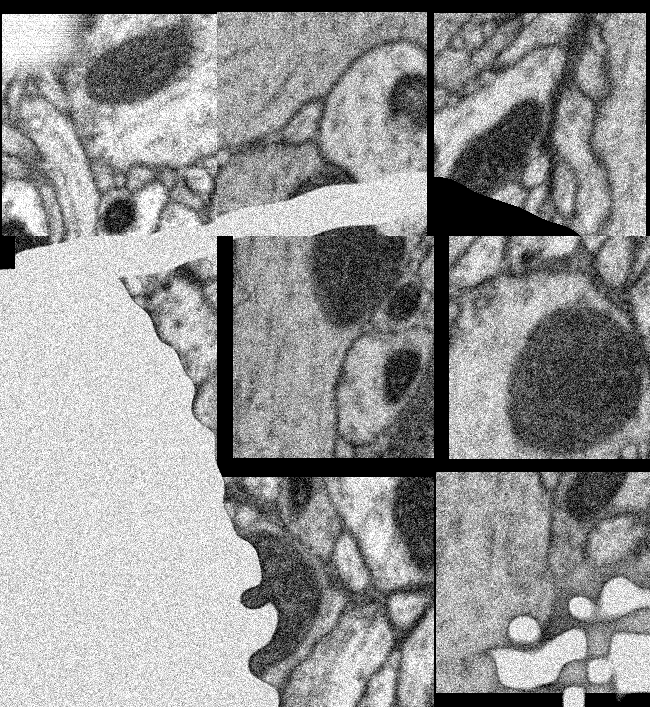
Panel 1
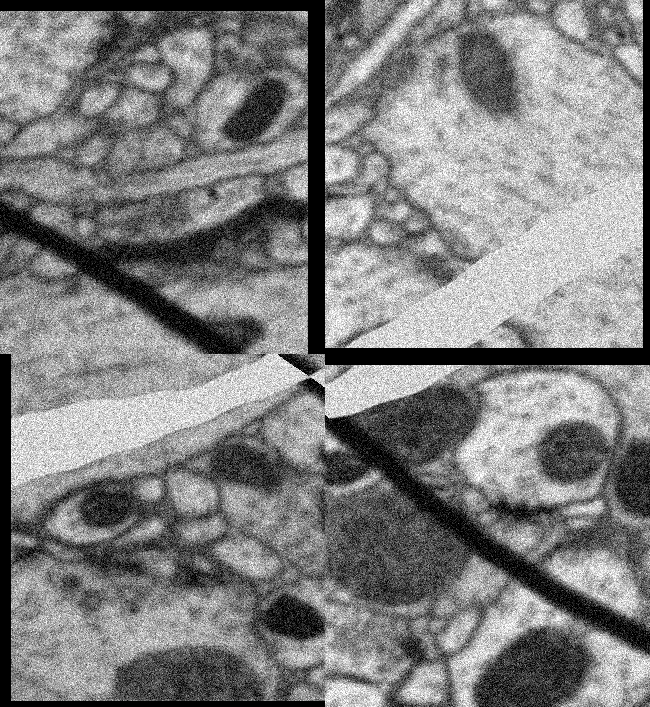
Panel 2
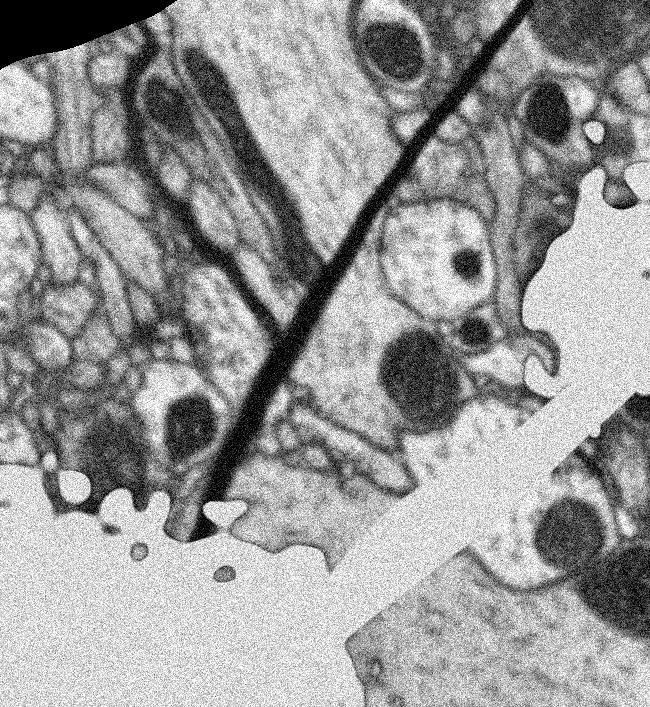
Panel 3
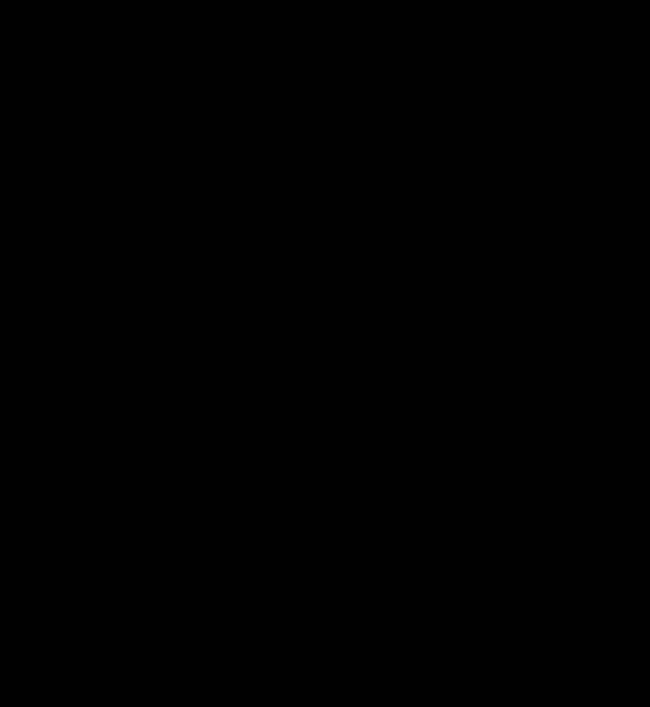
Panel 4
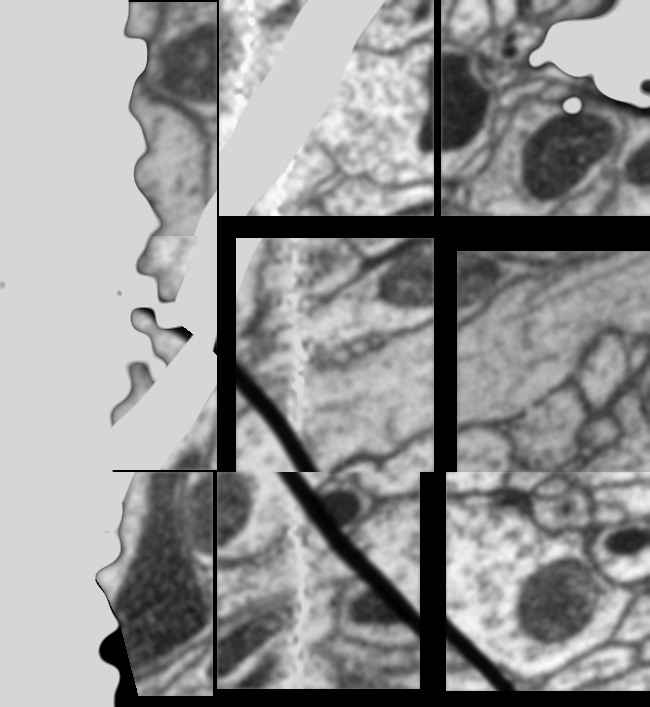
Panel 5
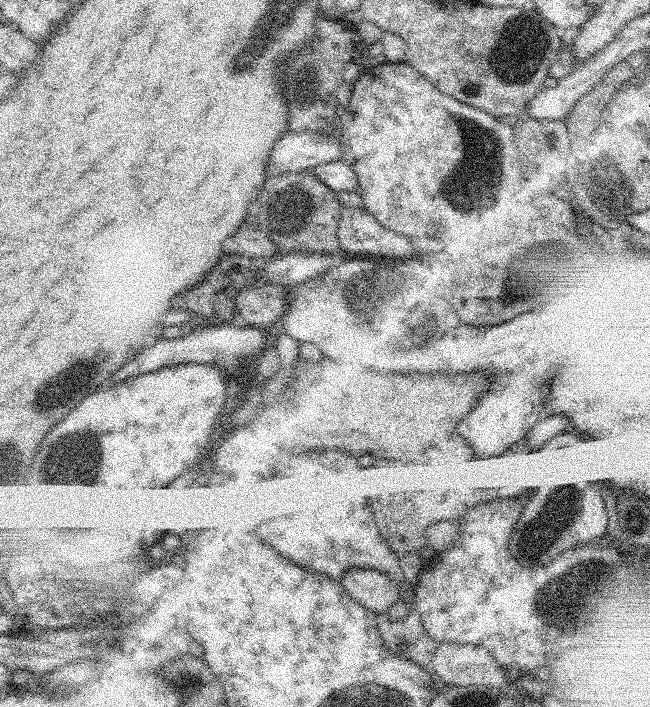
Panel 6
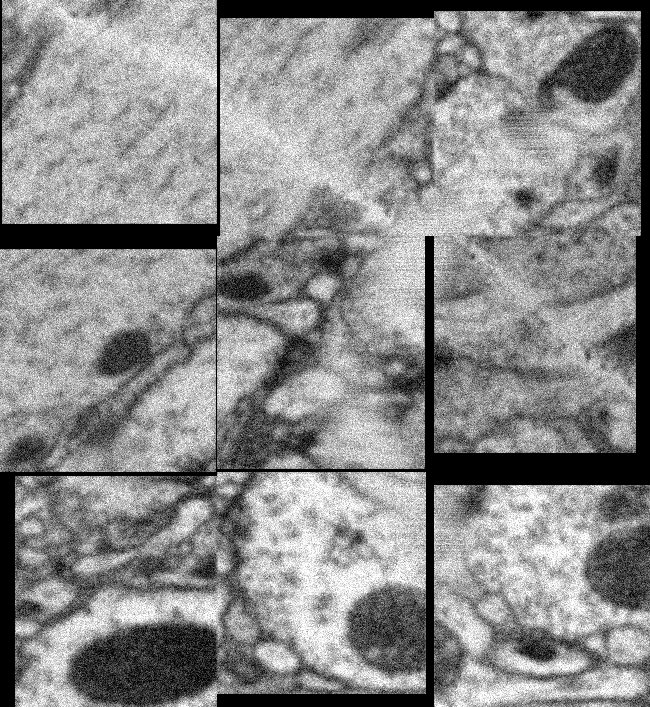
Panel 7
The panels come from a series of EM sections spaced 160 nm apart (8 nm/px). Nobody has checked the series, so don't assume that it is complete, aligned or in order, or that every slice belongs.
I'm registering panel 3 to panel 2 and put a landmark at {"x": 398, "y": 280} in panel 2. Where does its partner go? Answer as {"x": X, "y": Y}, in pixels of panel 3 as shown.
{"x": 357, "y": 435}

